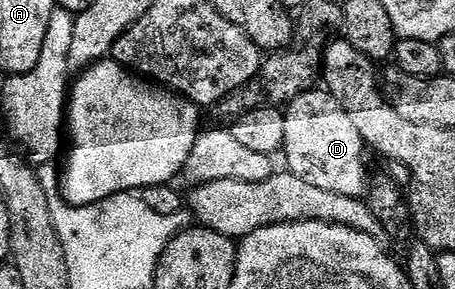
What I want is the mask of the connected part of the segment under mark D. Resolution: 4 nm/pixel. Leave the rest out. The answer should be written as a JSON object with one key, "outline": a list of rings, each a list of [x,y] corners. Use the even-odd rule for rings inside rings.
{"outline":[[[315,87],[291,101],[284,112],[282,153],[286,157],[285,168],[288,172],[296,175],[296,179],[304,179],[304,183],[312,187],[320,187],[320,191],[336,191],[336,195],[365,198],[368,193],[368,146],[360,131],[356,131],[356,123],[352,123],[348,111],[336,103],[334,96],[325,88]]]}

